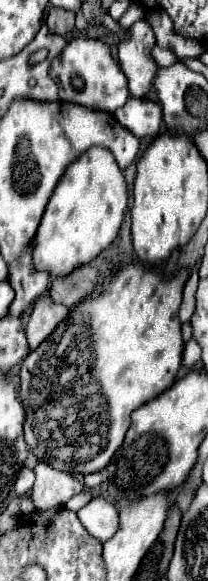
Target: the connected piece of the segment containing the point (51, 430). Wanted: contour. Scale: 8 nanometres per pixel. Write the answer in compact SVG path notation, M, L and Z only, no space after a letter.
M136 263L126 265L110 281L102 283L102 287L104 287L102 291L94 293L92 297L84 299L78 307L74 307L70 311L70 315L58 325L58 329L38 349L30 351L30 355L22 361L22 369L20 369L20 383L22 383L20 385L20 401L26 409L24 437L26 437L26 443L28 443L30 451L38 457L38 461L44 461L54 469L68 471L68 473L74 473L74 475L94 473L94 471L100 471L108 465L114 451L122 445L124 435L130 427L130 413L134 409L138 409L140 405L144 405L146 401L158 397L162 391L166 391L174 383L174 377L176 377L180 361L182 361L182 349L184 349L184 341L182 341L182 335L180 335L178 307L180 307L180 301L182 301L182 289L184 289L186 279L188 279L188 275L184 271L178 271L172 279L164 279L160 271L148 269L144 265L136 265Z

